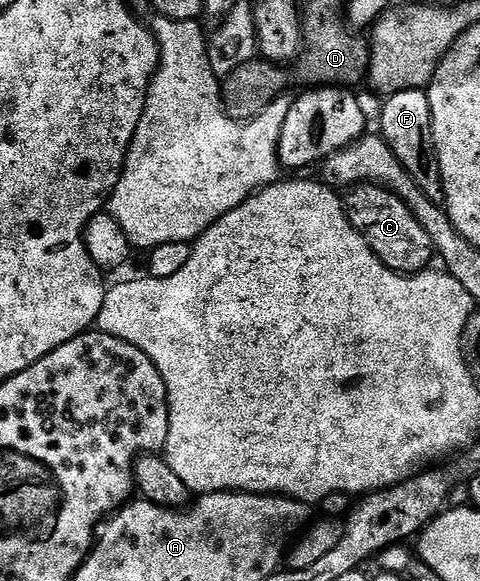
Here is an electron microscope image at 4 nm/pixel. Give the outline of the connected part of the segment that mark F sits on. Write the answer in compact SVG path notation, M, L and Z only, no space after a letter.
M423 88L402 90L398 94L387 97L380 108L379 135L394 150L398 162L414 178L418 190L426 194L426 198L440 202L444 199L444 183L436 157L436 147L432 137L432 115L430 114L430 98Z

